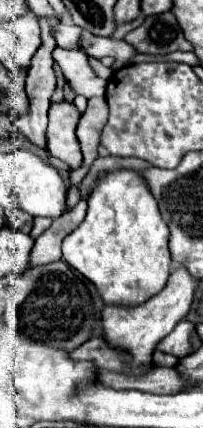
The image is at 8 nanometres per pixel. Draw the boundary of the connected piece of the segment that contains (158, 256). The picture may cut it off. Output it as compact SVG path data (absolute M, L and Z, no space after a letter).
M115 169L107 171L97 179L97 185L87 197L87 215L83 223L65 237L63 241L63 259L95 283L99 295L105 303L123 303L139 305L147 297L159 293L171 273L169 257L169 227L165 225L157 199L149 193L145 179L139 171L133 169Z

